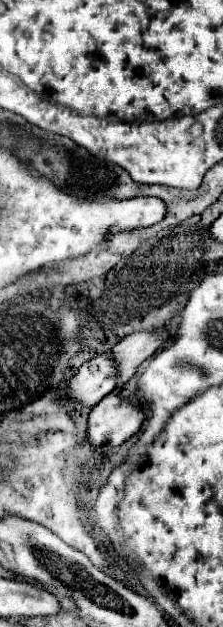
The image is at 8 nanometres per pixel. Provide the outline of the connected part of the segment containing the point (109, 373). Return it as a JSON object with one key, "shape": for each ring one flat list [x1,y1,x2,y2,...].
{"shape":[[98,355,84,363,70,381,70,395,84,405,96,405,118,385,118,367,110,355]]}

